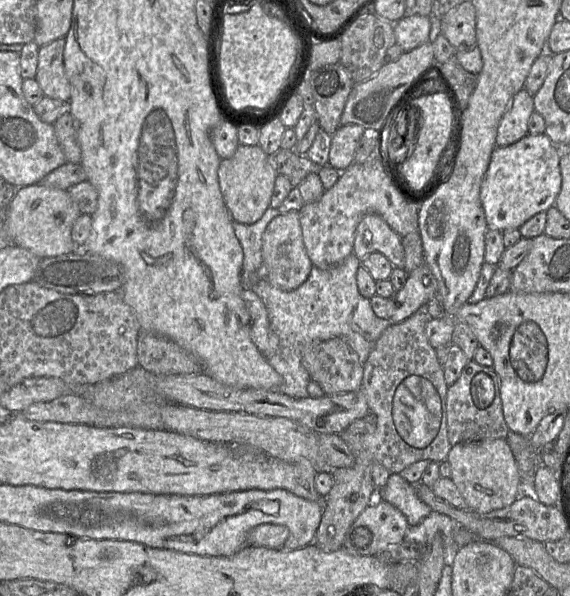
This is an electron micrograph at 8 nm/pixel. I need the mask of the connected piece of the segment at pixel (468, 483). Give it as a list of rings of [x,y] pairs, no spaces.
[[[486,439],[453,445],[446,459],[451,466],[451,479],[463,496],[468,511],[487,513],[511,505],[519,497],[520,473],[506,439]]]

